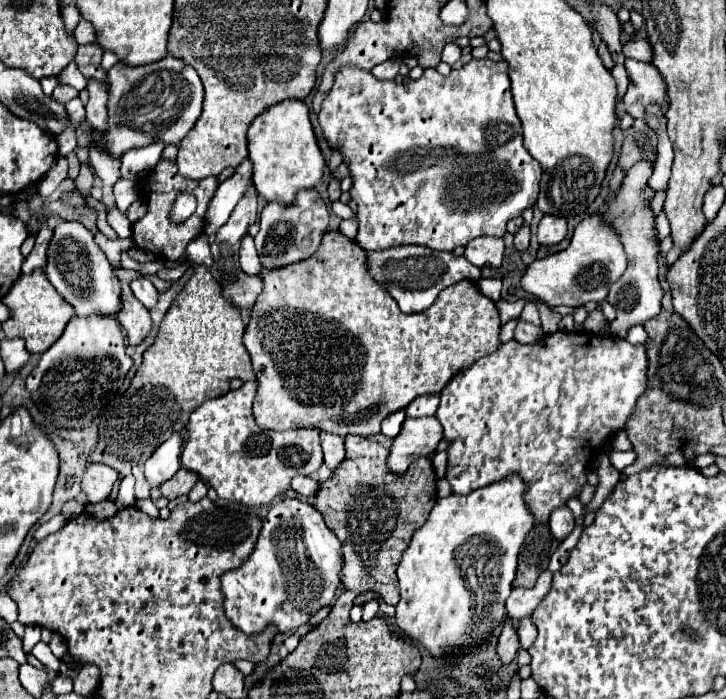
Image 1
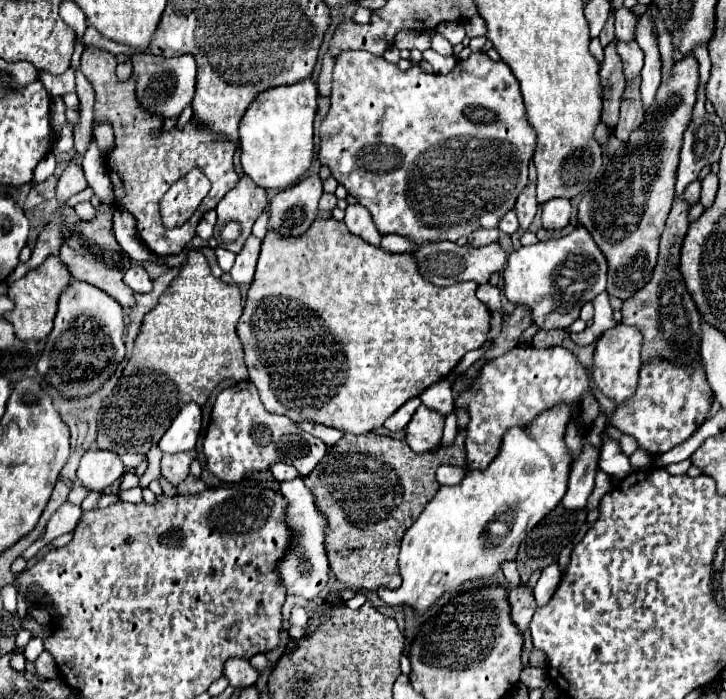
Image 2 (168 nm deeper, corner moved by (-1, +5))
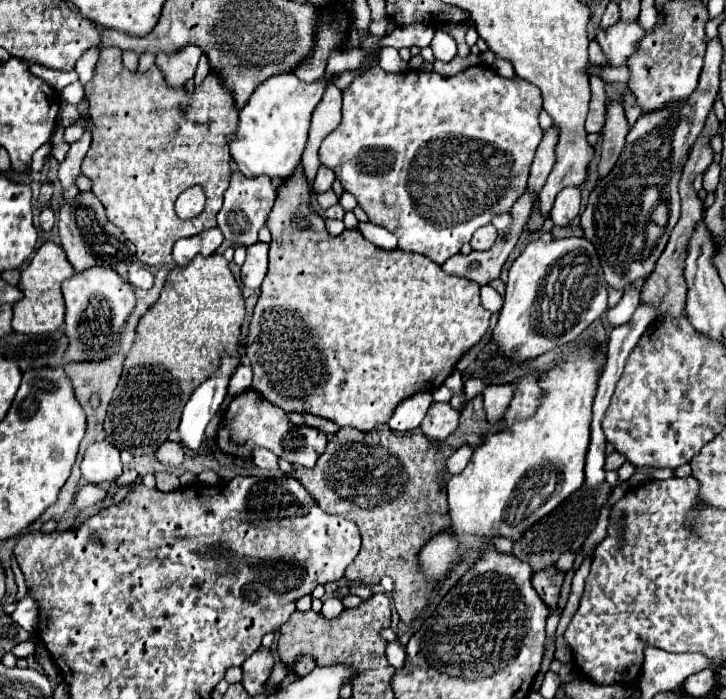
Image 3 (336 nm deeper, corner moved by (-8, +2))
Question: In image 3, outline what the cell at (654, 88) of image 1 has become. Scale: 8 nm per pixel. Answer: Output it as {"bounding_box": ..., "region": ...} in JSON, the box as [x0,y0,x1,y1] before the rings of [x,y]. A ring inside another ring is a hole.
{"bounding_box":[597,21,643,67],"region":[[[617,21],[613,23],[609,29],[599,27],[597,29],[597,43],[601,45],[603,53],[611,59],[613,67],[623,67],[627,61],[627,55],[633,53],[635,49],[635,41],[639,41],[639,37],[643,37],[643,29],[639,25],[639,21]]]}

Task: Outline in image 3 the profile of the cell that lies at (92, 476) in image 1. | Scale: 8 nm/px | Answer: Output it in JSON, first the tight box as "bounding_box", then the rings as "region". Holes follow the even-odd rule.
{"bounding_box":[81,441,121,483],"region":[[[109,441],[91,443],[85,449],[83,461],[81,461],[81,473],[83,479],[89,483],[101,483],[101,481],[115,481],[121,475],[121,459],[119,449],[115,449]]]}

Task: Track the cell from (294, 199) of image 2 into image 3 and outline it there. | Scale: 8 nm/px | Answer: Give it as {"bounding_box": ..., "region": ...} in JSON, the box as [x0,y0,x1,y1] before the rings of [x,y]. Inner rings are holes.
{"bounding_box":[315,165,335,193],"region":[[[321,165],[321,167],[319,167],[319,173],[317,173],[317,179],[315,179],[315,191],[317,191],[317,193],[329,191],[331,185],[333,185],[333,179],[335,179],[335,173],[333,173],[329,167]]]}

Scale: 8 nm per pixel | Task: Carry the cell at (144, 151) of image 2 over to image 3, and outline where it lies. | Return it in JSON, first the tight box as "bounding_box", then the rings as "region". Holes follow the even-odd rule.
{"bounding_box":[81,47,235,265],"region":[[[101,47],[93,79],[85,85],[85,97],[89,101],[89,115],[95,123],[95,131],[81,171],[91,179],[91,191],[103,203],[107,217],[137,247],[137,259],[145,265],[169,265],[173,261],[171,251],[177,239],[193,237],[205,229],[217,227],[217,213],[231,177],[227,133],[235,129],[235,95],[223,85],[215,71],[209,71],[205,81],[189,93],[185,87],[169,87],[157,65],[149,67],[145,73],[131,73],[121,63],[119,47]],[[193,185],[207,189],[207,209],[193,219],[179,219],[175,213],[175,199]]]}

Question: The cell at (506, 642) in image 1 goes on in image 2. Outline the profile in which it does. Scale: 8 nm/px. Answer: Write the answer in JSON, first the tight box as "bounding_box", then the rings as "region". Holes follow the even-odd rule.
{"bounding_box":[508,586,536,632],"region":[[[528,586],[512,588],[508,594],[508,602],[510,602],[510,618],[512,618],[514,626],[518,628],[518,632],[524,632],[536,610],[536,600],[534,600],[532,592],[528,590]]]}

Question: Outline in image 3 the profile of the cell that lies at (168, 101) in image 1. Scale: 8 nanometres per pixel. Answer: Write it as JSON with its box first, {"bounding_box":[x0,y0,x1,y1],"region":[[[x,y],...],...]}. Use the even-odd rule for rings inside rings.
{"bounding_box":[157,45,201,87],"region":[[[185,45],[173,53],[157,53],[157,65],[167,77],[167,85],[171,87],[185,87],[187,81],[195,75],[201,49],[197,45]]]}

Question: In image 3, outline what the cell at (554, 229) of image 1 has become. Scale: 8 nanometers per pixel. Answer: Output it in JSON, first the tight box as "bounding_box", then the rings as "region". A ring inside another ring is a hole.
{"bounding_box":[551,187,581,225],"region":[[[565,187],[557,195],[557,199],[555,199],[551,221],[555,225],[567,225],[573,217],[577,217],[577,213],[579,213],[579,201],[581,201],[579,187]]]}

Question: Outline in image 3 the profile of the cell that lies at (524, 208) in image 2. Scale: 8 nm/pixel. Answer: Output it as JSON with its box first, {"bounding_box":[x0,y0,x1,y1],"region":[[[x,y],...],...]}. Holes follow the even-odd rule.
{"bounding_box":[529,125,559,195],"region":[[[551,125],[547,131],[543,131],[543,139],[537,147],[533,165],[531,165],[531,175],[529,175],[529,187],[539,195],[539,189],[543,187],[543,181],[549,177],[553,165],[555,165],[555,145],[559,141],[559,129]]]}

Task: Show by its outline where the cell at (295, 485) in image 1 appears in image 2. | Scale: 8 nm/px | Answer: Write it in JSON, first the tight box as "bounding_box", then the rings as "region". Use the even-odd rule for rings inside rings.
{"bounding_box":[270,462,300,482],"region":[[[278,462],[276,466],[272,466],[270,472],[272,472],[272,476],[274,476],[278,482],[290,482],[290,480],[294,480],[294,478],[300,476],[294,466],[284,464],[284,462]]]}

